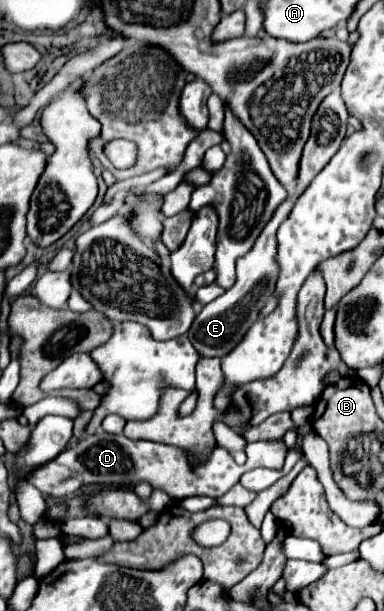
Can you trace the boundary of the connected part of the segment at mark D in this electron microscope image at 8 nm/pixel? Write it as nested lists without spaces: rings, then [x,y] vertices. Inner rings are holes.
[[[103,431],[103,433],[91,435],[79,441],[75,447],[65,449],[59,457],[49,461],[47,465],[35,469],[29,475],[29,483],[33,483],[41,493],[51,495],[51,497],[65,497],[83,485],[133,489],[139,481],[147,481],[153,489],[161,489],[169,493],[171,499],[177,499],[177,501],[191,497],[191,495],[219,497],[227,489],[231,489],[231,485],[235,485],[243,473],[255,467],[267,467],[267,469],[281,471],[285,455],[287,455],[287,445],[281,439],[255,441],[245,447],[245,453],[247,453],[247,463],[237,465],[235,461],[231,461],[225,449],[215,447],[207,463],[203,463],[199,469],[191,469],[183,451],[173,445],[161,445],[153,441],[133,441],[125,435],[109,435]]]

